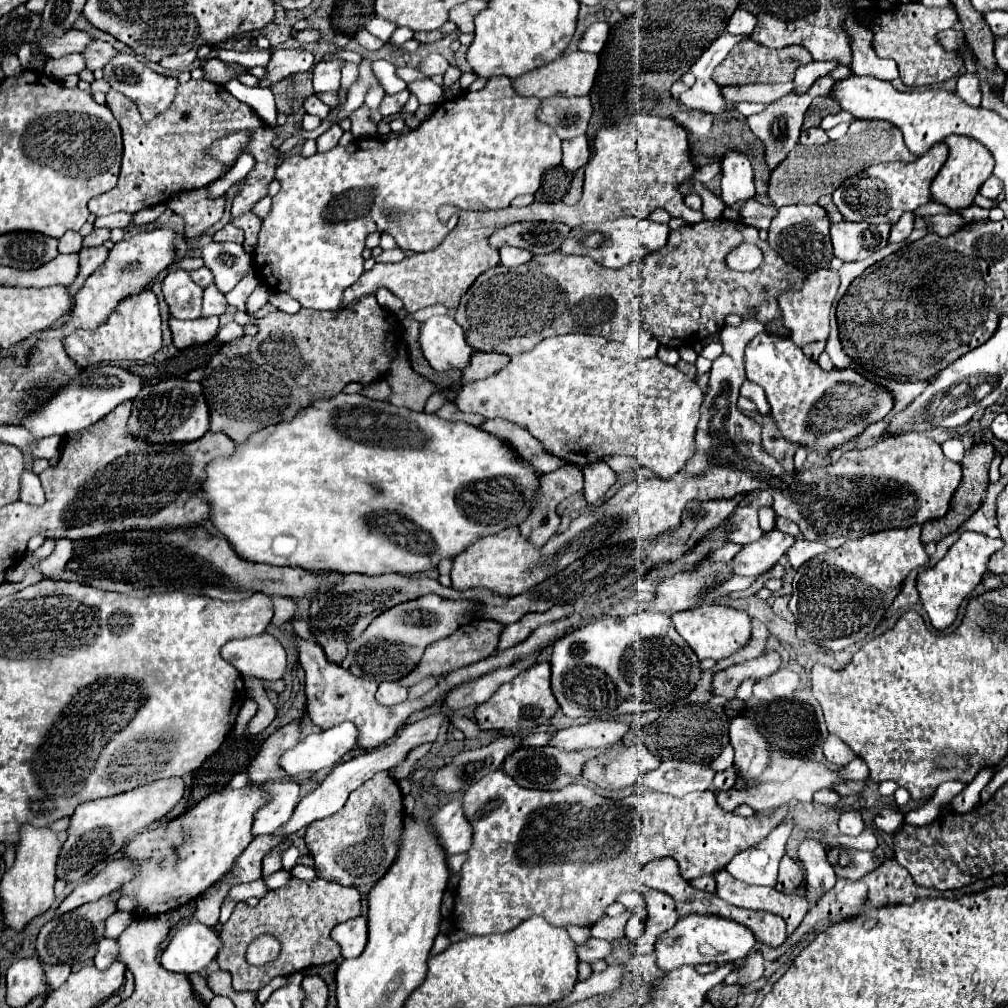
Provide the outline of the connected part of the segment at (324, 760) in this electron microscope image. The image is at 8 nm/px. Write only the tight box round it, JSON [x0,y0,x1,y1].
[281,721,357,775]

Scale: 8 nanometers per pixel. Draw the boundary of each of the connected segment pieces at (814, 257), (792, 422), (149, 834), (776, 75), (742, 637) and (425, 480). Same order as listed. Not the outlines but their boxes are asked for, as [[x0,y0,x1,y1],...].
[[769,205,833,273],[745,333,893,455],[119,787,265,915],[713,39,811,85],[671,605,751,661],[201,393,539,575]]

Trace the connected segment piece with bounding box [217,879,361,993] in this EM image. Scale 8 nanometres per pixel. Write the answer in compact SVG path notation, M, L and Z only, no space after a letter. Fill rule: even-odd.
M291 879L283 889L269 891L255 907L239 903L227 923L221 925L219 937L223 947L217 963L223 971L233 975L233 989L237 991L259 991L277 975L293 975L301 969L333 963L341 955L341 947L331 939L331 929L347 919L361 915L361 895L355 887L343 887L339 883L317 879L313 883ZM259 935L275 935L281 941L281 955L277 961L265 967L253 967L245 961L245 951Z

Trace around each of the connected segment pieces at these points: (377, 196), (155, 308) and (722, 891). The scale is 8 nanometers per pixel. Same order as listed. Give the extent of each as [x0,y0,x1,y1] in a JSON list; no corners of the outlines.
[[253,77,561,309],[65,289,161,367],[715,869,807,933]]

